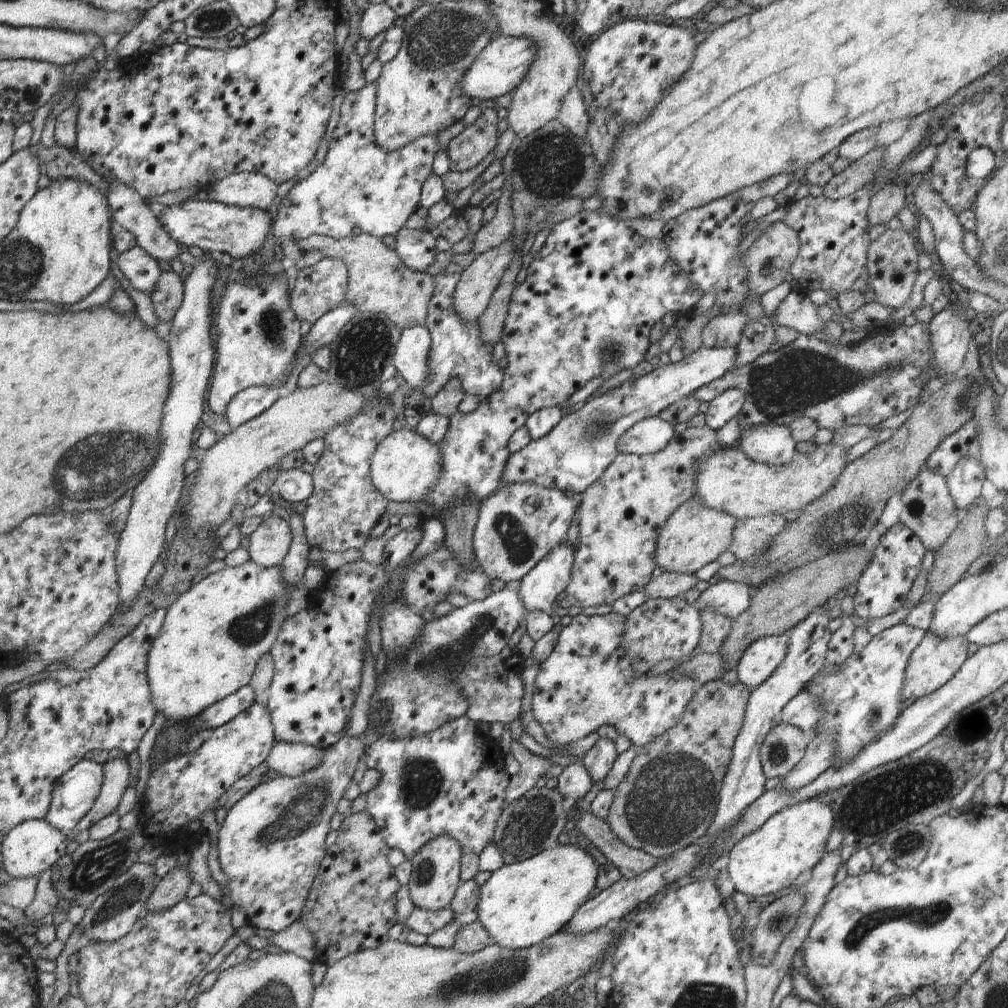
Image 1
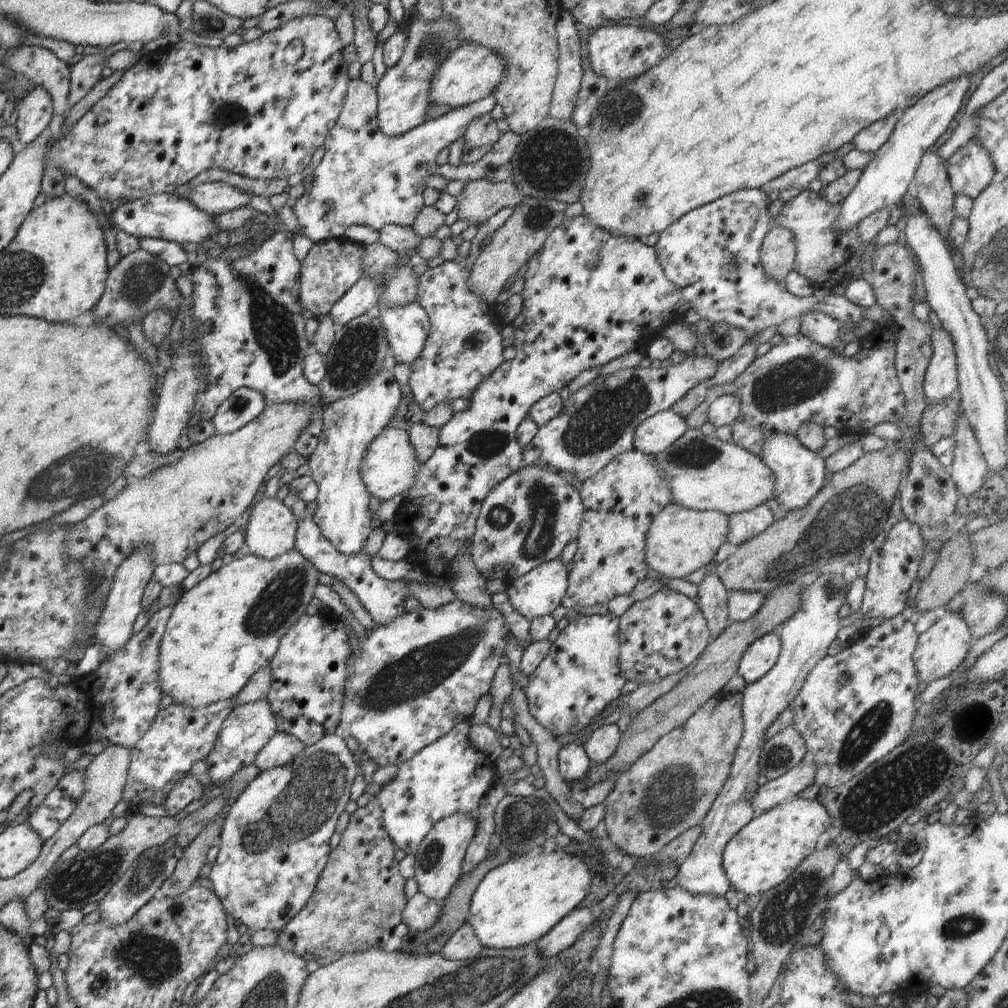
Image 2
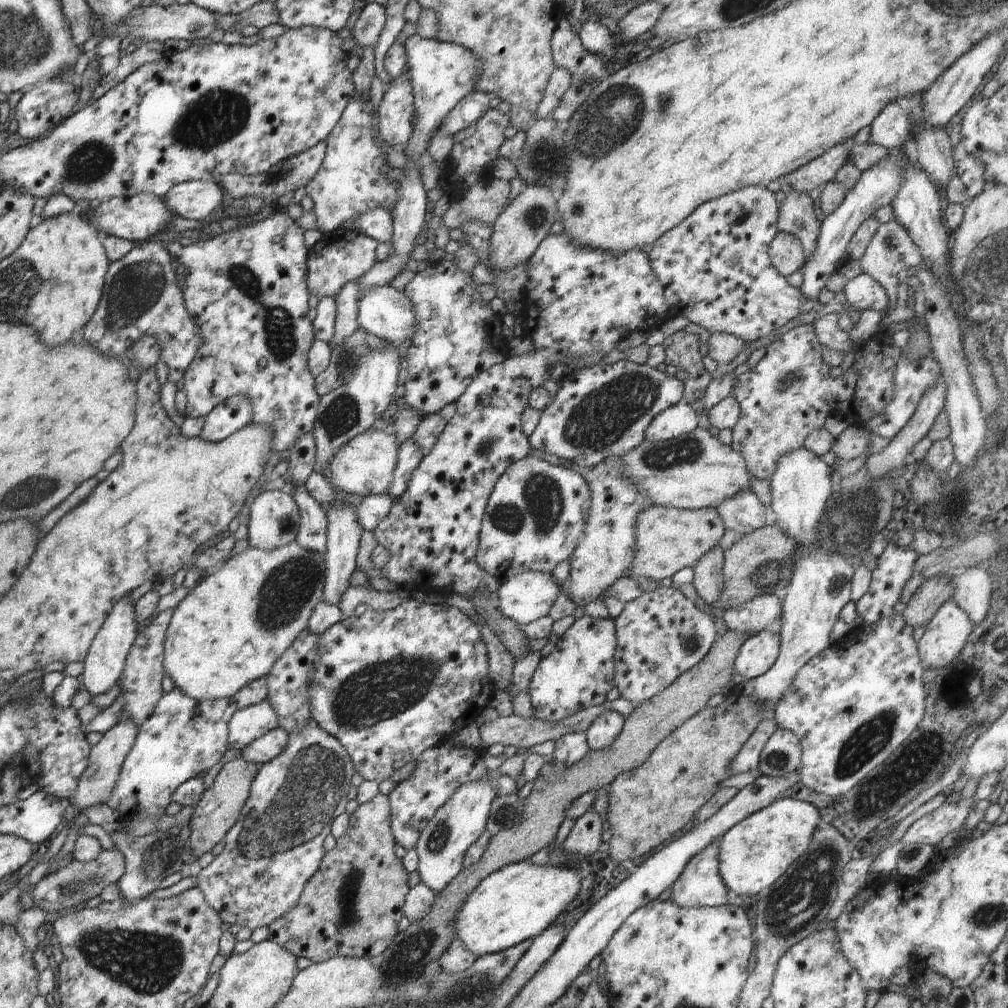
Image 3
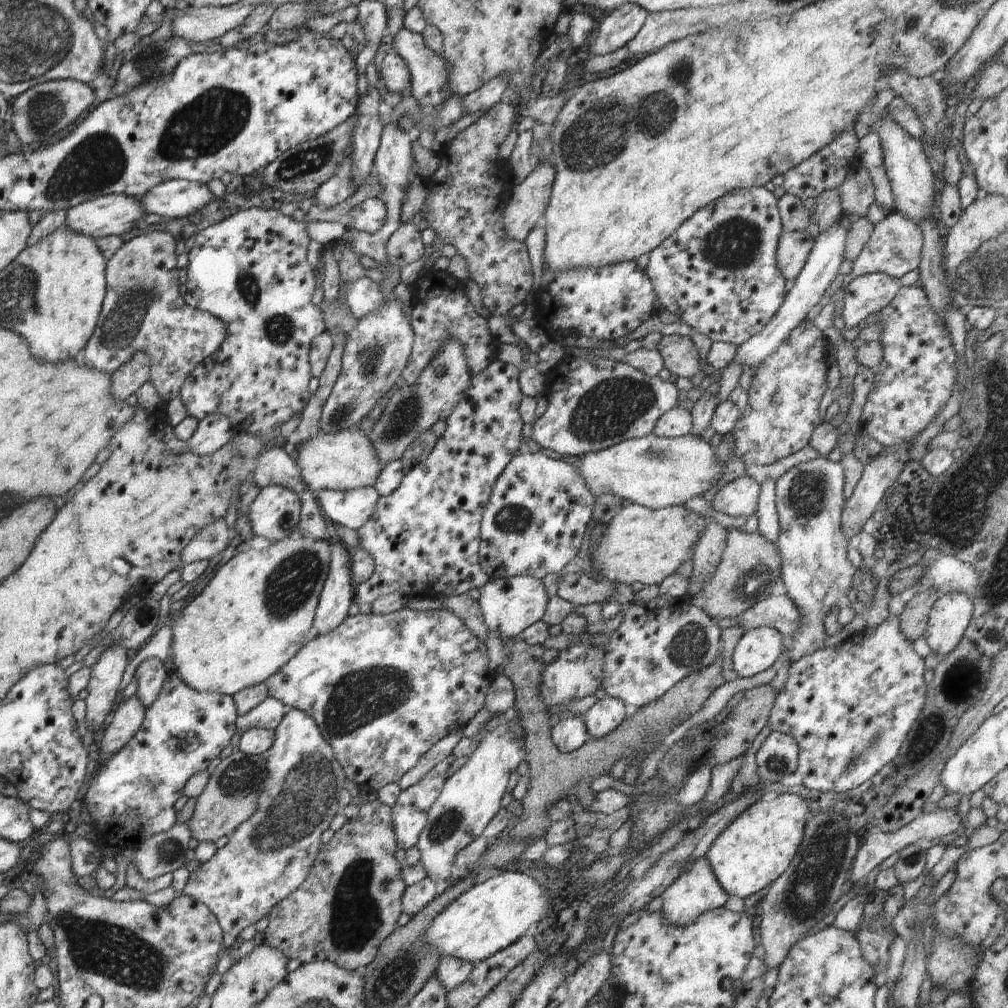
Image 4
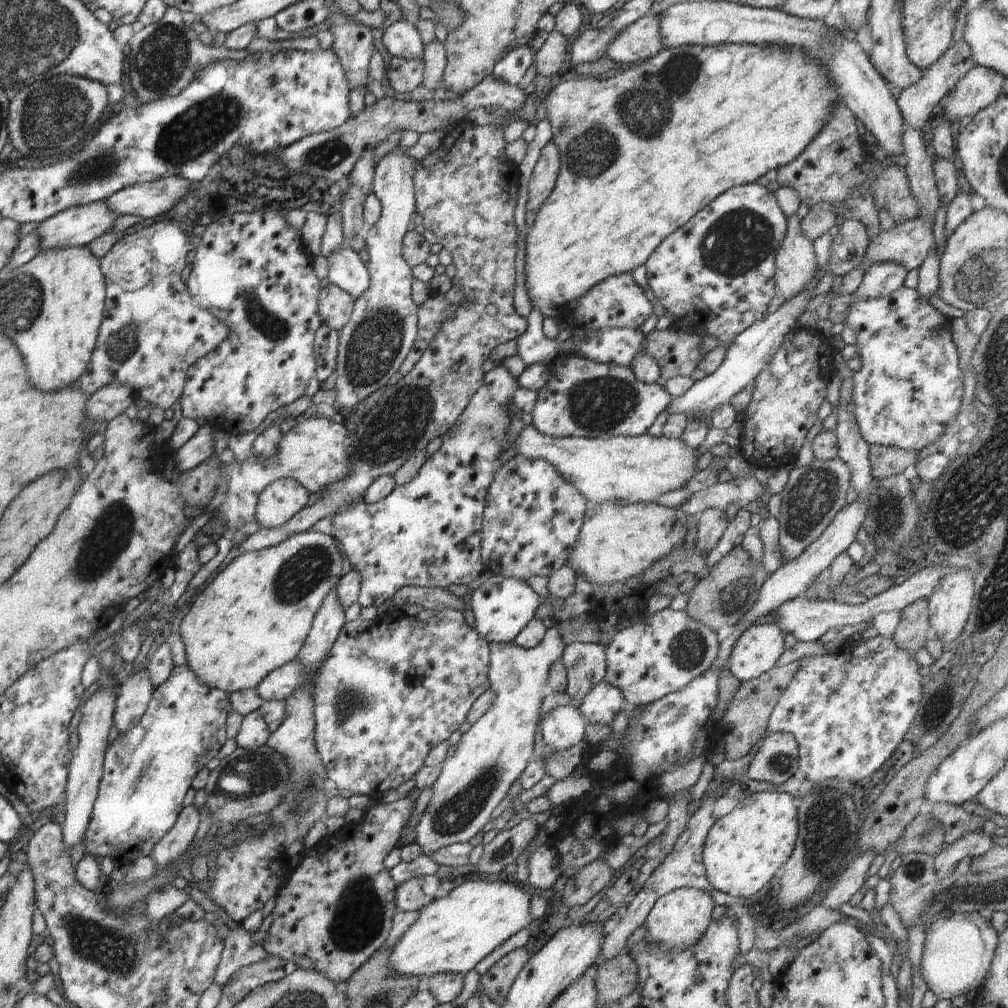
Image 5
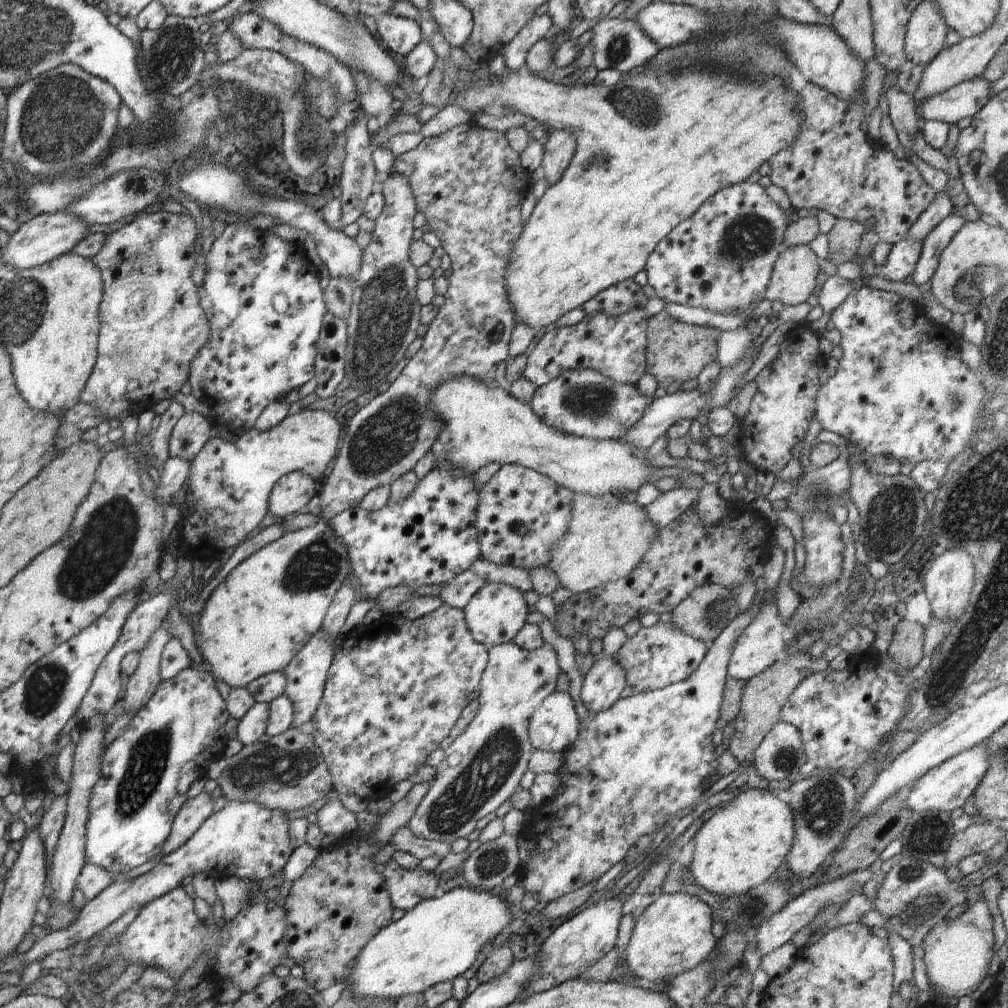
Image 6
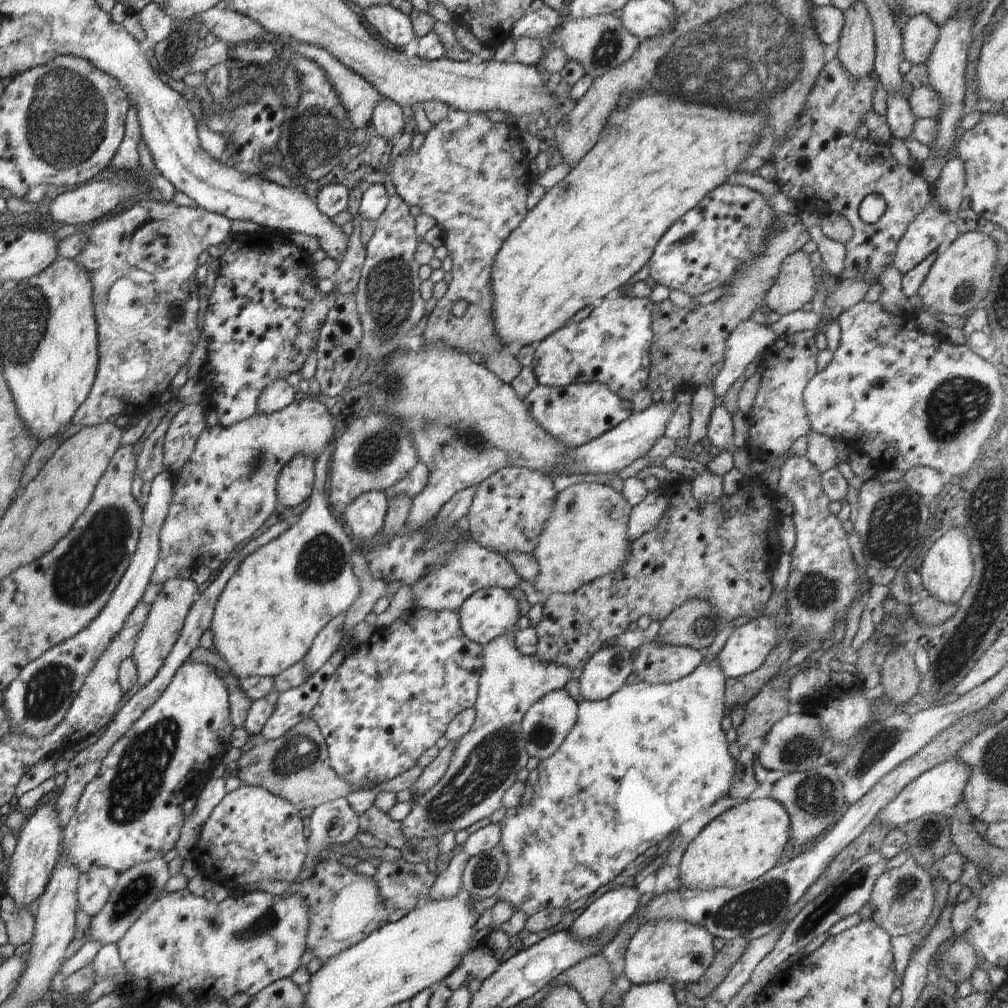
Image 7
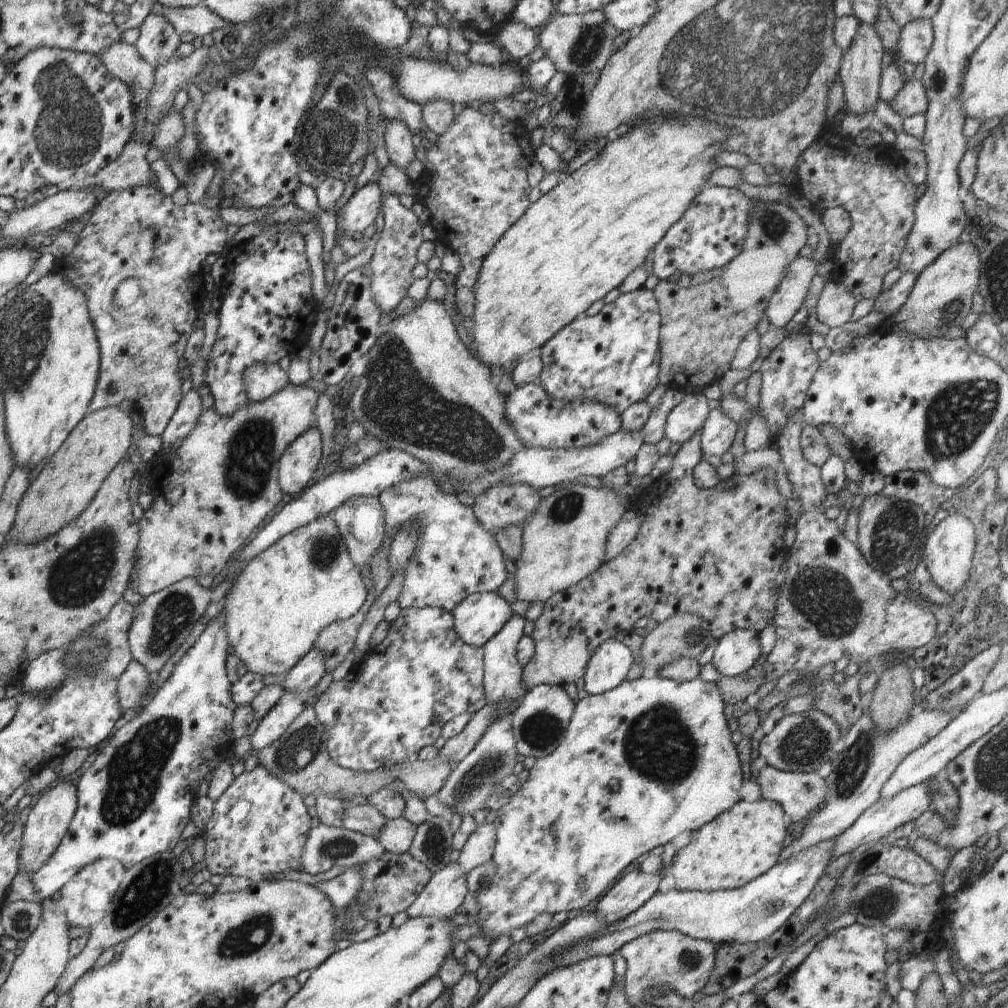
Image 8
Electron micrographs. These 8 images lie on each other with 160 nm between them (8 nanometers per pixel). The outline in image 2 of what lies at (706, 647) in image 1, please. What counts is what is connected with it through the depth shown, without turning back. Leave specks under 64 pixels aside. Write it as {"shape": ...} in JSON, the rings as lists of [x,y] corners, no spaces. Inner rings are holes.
{"shape":[[[712,562],[708,566],[708,574],[697,586],[697,595],[700,598],[699,609],[707,620],[712,640],[720,636],[731,623],[727,615],[728,590],[716,574],[715,568],[717,566],[718,564]]]}

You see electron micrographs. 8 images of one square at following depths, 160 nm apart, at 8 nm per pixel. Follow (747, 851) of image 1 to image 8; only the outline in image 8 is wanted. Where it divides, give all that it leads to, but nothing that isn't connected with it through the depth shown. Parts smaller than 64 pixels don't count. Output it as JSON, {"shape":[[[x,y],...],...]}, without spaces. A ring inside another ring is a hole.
{"shape":[[[765,798],[751,803],[738,801],[730,810],[692,832],[690,844],[675,854],[668,870],[674,878],[675,888],[712,892],[748,884],[779,862],[780,852],[785,848],[782,842],[790,824],[790,816],[774,801]]]}

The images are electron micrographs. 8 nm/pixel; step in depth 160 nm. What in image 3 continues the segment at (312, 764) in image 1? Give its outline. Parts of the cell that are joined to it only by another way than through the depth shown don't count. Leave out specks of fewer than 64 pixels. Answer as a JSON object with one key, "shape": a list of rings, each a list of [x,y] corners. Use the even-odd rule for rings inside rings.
{"shape":[[[280,728],[271,730],[243,748],[242,758],[251,763],[266,764],[283,753],[288,737],[289,734],[285,730]]]}

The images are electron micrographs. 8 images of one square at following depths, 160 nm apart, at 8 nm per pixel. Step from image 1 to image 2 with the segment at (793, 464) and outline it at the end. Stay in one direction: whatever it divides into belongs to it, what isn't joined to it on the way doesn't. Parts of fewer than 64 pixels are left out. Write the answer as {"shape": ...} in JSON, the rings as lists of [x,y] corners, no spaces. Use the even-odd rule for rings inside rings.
{"shape":[[[688,429],[672,446],[655,456],[655,465],[663,472],[671,488],[673,502],[694,511],[718,511],[727,515],[743,513],[775,498],[775,478],[772,471],[750,451],[734,442],[721,441],[714,434],[704,435],[700,429]]]}

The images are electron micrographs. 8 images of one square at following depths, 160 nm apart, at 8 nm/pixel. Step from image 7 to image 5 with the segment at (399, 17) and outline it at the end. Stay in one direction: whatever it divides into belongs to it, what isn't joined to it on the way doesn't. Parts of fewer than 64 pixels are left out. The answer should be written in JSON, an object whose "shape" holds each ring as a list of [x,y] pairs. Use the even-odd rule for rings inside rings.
{"shape":[[[405,19],[392,23],[384,29],[382,42],[393,57],[423,60],[425,44],[422,42],[418,29]]]}

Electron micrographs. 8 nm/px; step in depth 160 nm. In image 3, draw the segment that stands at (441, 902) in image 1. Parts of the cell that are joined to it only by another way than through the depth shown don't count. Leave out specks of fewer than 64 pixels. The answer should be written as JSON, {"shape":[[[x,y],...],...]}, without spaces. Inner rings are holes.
{"shape":[[[491,775],[483,781],[459,786],[422,831],[415,848],[419,856],[417,871],[421,882],[436,894],[441,893],[463,869],[466,850],[485,831],[491,804],[496,796],[498,794],[492,786]]]}

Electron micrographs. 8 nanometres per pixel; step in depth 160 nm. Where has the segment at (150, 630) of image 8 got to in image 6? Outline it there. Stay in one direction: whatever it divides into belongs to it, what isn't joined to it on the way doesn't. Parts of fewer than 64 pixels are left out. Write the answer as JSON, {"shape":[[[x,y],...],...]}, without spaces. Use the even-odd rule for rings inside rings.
{"shape":[[[162,620],[158,630],[150,636],[148,646],[139,653],[139,664],[128,678],[124,690],[124,712],[139,712],[154,695],[160,684],[160,662],[164,646],[174,638],[168,620]]]}

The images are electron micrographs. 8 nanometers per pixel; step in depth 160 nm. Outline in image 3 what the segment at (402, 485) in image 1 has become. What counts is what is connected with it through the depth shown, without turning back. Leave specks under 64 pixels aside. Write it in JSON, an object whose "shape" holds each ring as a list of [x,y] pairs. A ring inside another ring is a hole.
{"shape":[[[374,428],[350,439],[337,451],[331,460],[331,481],[342,491],[352,492],[367,497],[370,495],[387,494],[390,488],[393,472],[398,458],[399,442],[388,431],[379,431]]]}

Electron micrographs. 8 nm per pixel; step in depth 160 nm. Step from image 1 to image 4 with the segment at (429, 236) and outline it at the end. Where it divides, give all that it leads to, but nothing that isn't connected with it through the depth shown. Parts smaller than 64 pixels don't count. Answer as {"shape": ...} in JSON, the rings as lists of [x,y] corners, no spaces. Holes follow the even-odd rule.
{"shape":[[[374,198],[364,200],[360,206],[352,208],[348,214],[340,218],[340,223],[349,230],[363,231],[373,234],[384,226],[386,210],[382,200]]]}

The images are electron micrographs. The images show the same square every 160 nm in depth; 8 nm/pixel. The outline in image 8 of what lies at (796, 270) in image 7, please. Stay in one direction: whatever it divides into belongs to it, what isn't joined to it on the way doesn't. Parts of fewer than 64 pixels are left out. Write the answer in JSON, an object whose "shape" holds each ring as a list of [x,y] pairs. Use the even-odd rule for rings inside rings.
{"shape":[[[797,256],[786,268],[784,276],[770,297],[765,310],[772,327],[784,329],[802,308],[810,282],[818,273],[818,265],[810,256]]]}

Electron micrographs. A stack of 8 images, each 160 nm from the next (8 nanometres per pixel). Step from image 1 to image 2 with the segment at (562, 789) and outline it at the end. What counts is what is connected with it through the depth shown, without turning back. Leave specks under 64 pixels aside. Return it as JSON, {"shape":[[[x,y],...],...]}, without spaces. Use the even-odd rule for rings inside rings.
{"shape":[[[570,743],[559,750],[560,776],[574,787],[580,781],[586,779],[591,770],[591,760],[588,758],[584,747]]]}

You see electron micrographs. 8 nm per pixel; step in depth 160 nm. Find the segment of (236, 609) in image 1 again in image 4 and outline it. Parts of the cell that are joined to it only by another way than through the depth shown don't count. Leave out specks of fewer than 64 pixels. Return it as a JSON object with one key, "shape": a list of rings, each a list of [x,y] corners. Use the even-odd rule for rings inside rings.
{"shape":[[[297,533],[291,535],[286,540],[282,540],[276,543],[272,543],[268,548],[256,551],[249,547],[244,550],[241,549],[241,553],[236,554],[229,562],[226,562],[224,566],[214,574],[214,578],[210,580],[209,584],[202,590],[201,594],[198,594],[186,609],[183,610],[181,618],[172,622],[171,626],[173,629],[173,640],[172,648],[169,650],[172,652],[172,662],[174,662],[173,670],[177,671],[182,678],[183,683],[190,686],[196,692],[210,692],[217,693],[220,695],[233,696],[250,686],[256,684],[265,683],[270,676],[273,676],[294,658],[295,654],[298,653],[302,646],[310,639],[310,629],[313,629],[313,621],[315,618],[315,611],[318,608],[318,602],[320,599],[320,594],[322,593],[323,586],[325,584],[326,578],[328,577],[330,570],[332,550],[330,550],[329,541],[325,541],[322,538],[314,540],[314,538],[307,538],[304,535],[299,535]]]}

